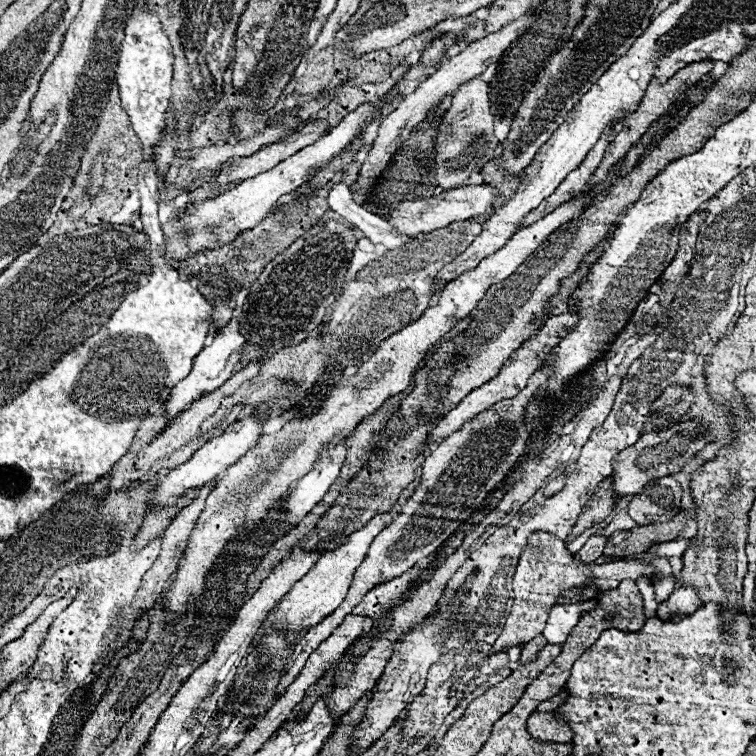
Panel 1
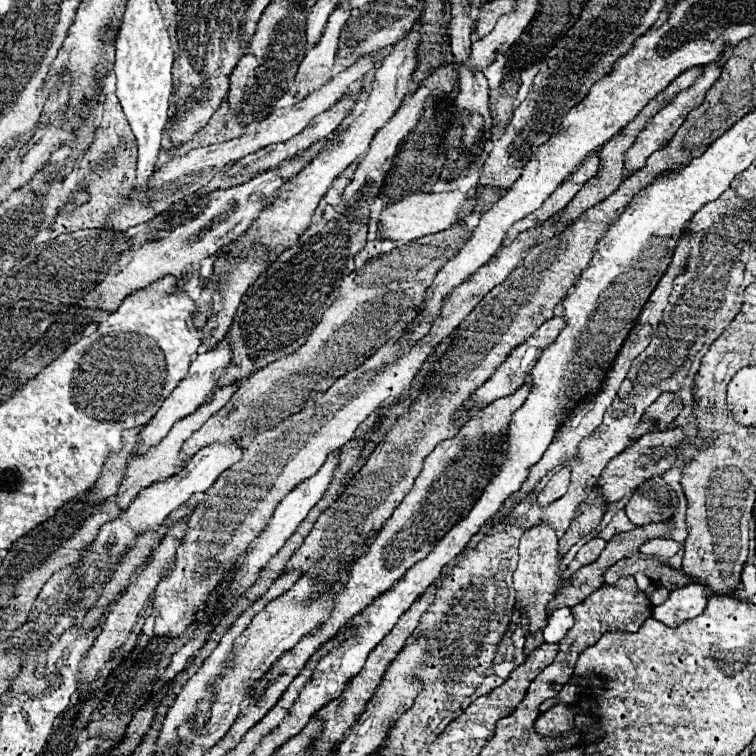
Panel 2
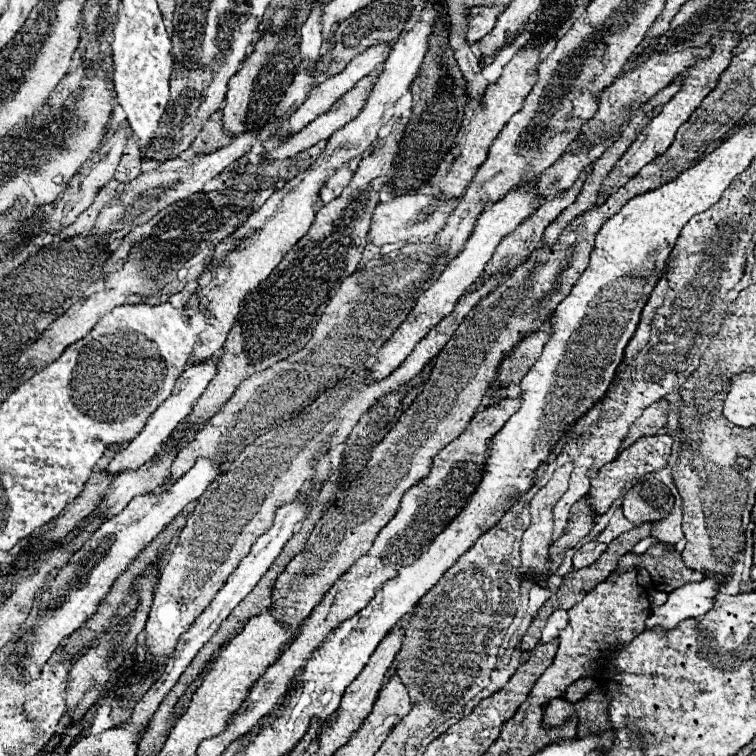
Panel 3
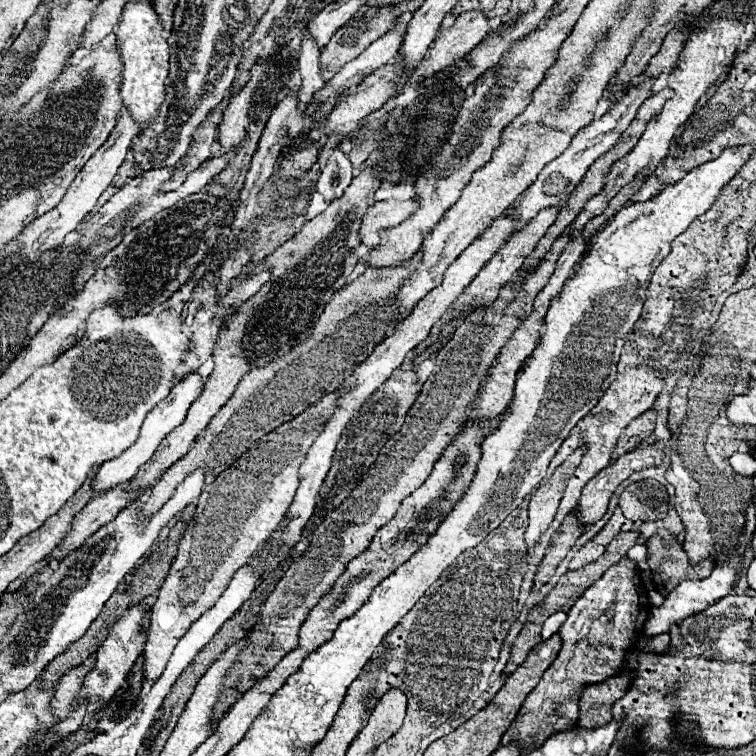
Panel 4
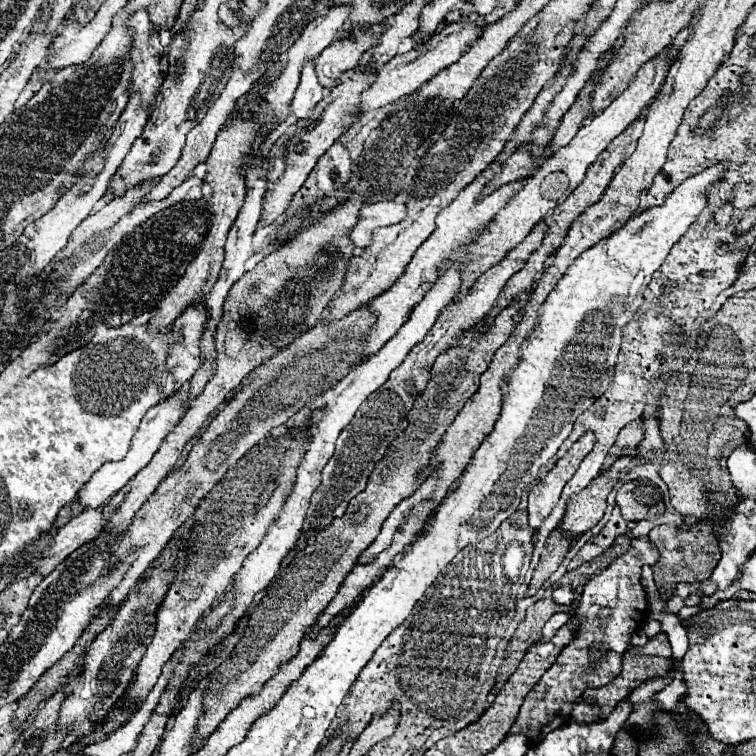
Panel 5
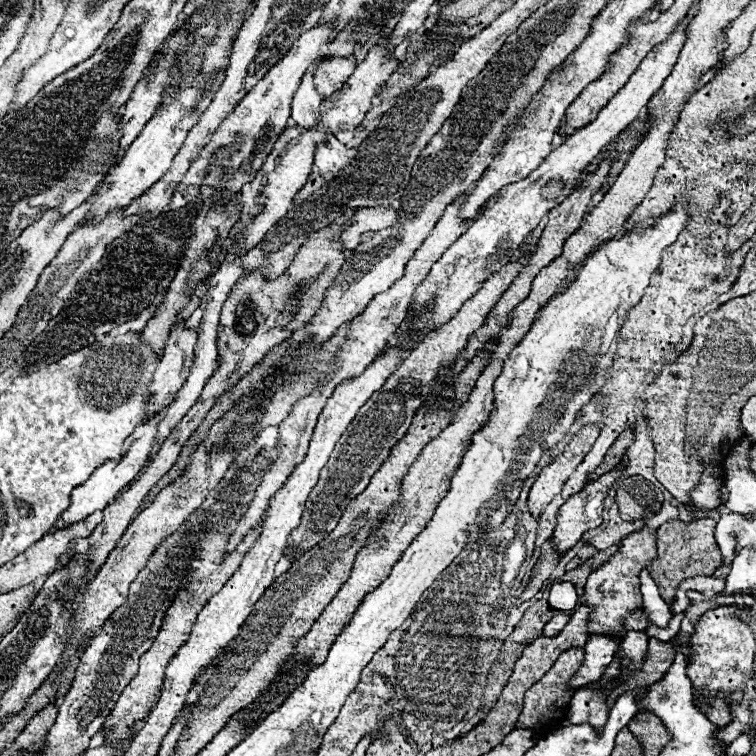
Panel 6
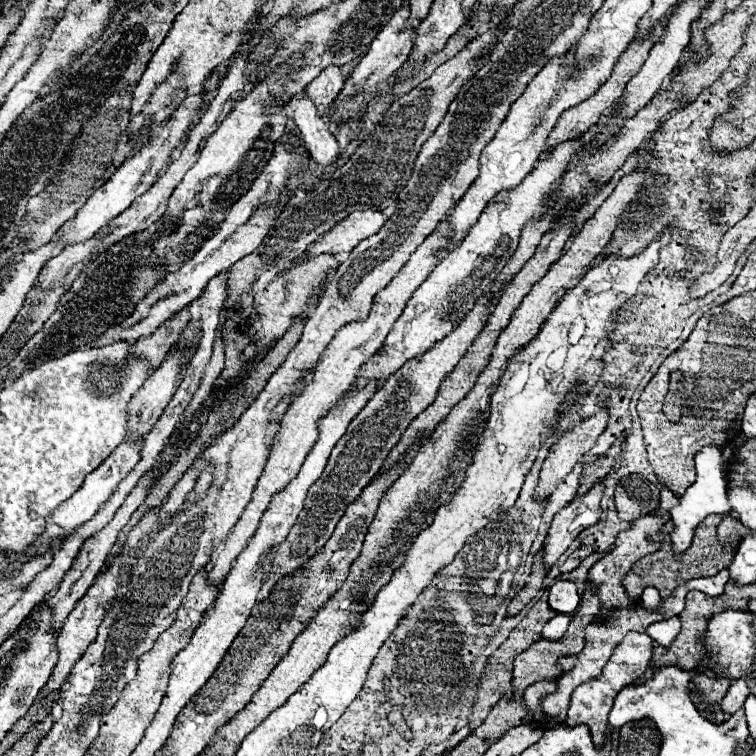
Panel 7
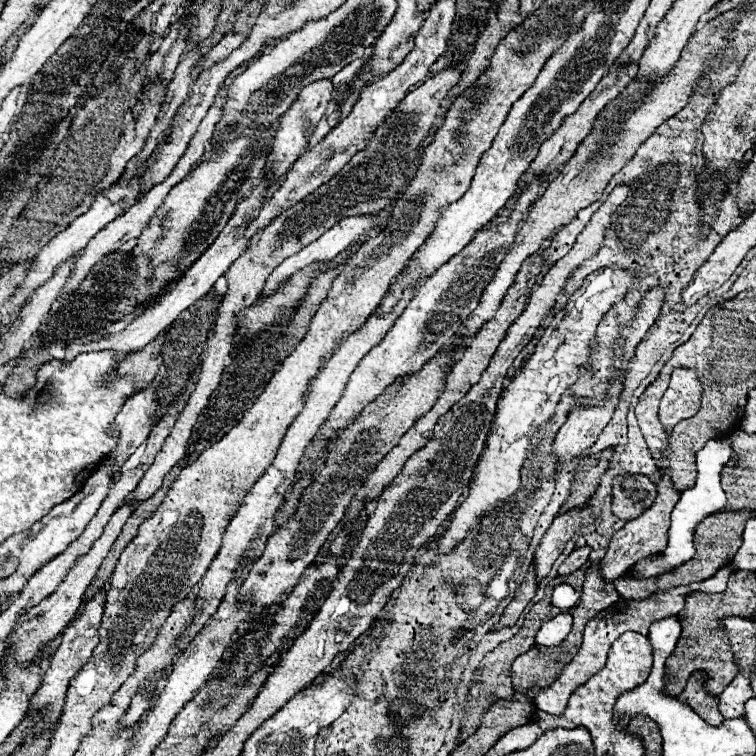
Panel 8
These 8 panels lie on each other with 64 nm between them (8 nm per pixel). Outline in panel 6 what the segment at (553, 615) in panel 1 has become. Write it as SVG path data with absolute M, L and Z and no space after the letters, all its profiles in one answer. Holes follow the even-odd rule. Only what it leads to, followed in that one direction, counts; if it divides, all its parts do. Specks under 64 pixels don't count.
M558 614L558 616L554 616L550 622L546 622L546 626L544 626L544 636L548 636L548 638L552 638L552 636L556 636L558 632L562 632L562 628L568 624L568 614Z

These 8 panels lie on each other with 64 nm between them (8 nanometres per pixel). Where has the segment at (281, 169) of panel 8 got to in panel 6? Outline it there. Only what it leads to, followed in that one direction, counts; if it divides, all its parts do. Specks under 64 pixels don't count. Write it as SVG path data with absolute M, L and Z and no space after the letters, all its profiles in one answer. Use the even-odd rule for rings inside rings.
M352 54L346 58L330 56L330 58L320 60L314 70L314 84L316 84L318 92L322 94L322 98L326 98L334 90L342 88L344 80L354 72L356 64L358 64L358 60Z

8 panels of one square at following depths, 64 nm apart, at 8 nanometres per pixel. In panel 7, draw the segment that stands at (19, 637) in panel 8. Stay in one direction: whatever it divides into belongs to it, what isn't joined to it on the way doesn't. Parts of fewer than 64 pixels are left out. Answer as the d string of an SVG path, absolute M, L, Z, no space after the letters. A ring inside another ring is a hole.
M148 470L148 472L138 480L138 484L134 486L134 490L128 494L128 498L124 500L124 504L116 510L114 518L112 518L98 534L94 534L92 538L88 538L88 540L84 542L80 554L76 556L76 562L72 564L72 568L66 572L64 580L60 582L60 588L58 588L56 594L48 600L48 606L54 610L54 628L56 628L56 630L62 628L62 624L64 624L66 618L68 618L68 614L74 610L76 602L86 594L86 588L90 588L90 584L94 582L96 574L100 572L100 568L104 566L104 562L106 562L106 558L108 558L108 554L110 554L110 548L112 548L114 542L118 540L118 534L122 532L122 528L124 528L126 522L130 520L132 512L142 504L142 500L146 500L146 496L148 496L150 488L154 486L154 480L156 480L156 478L158 478L158 476L156 476L156 470Z

